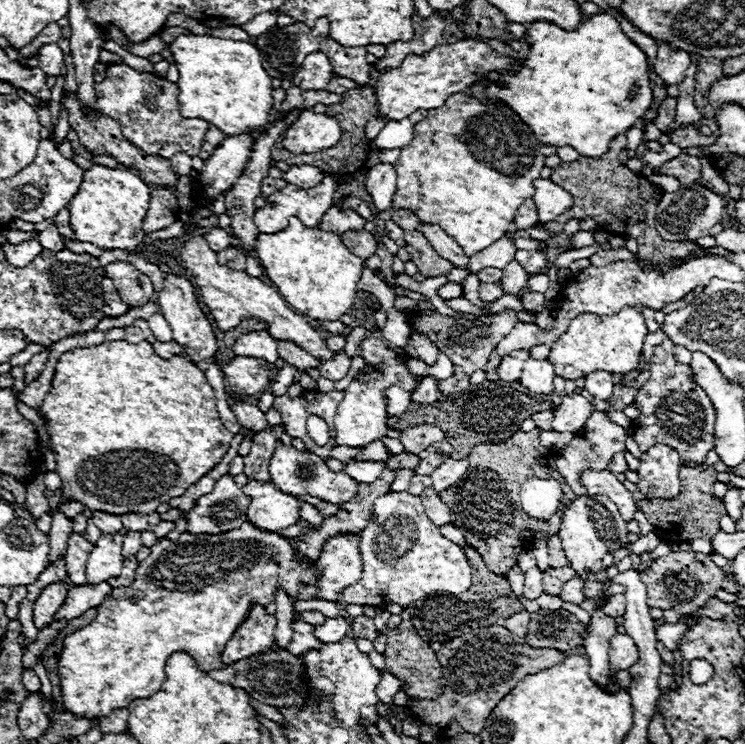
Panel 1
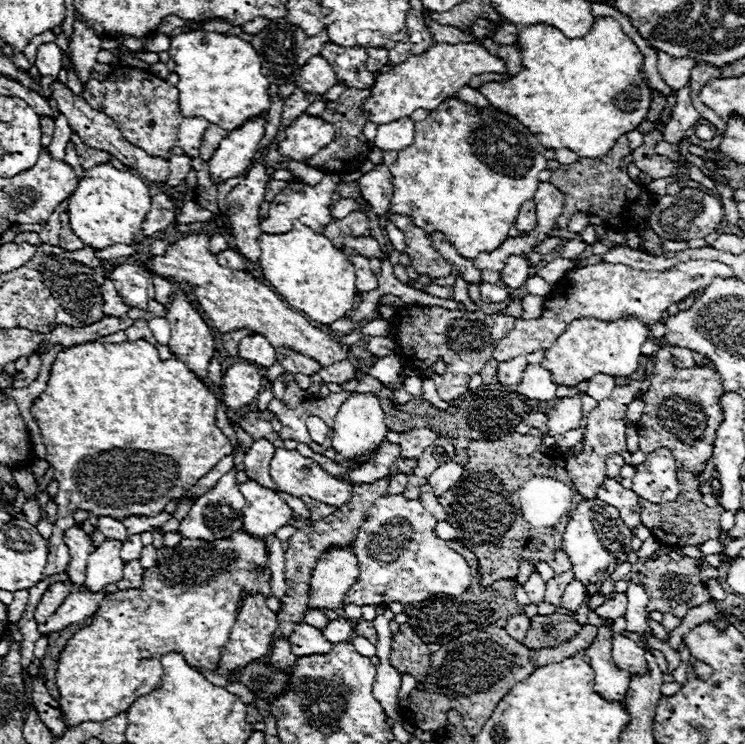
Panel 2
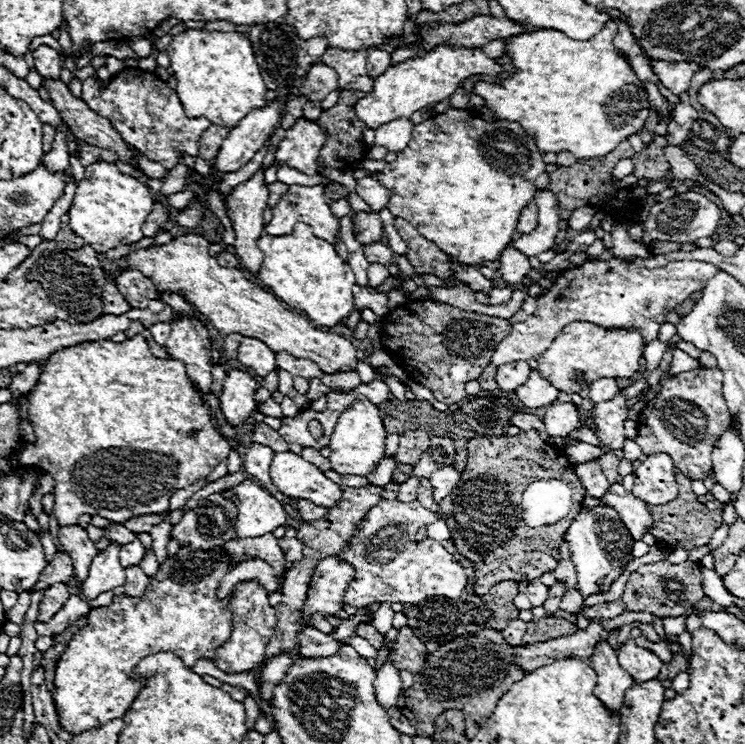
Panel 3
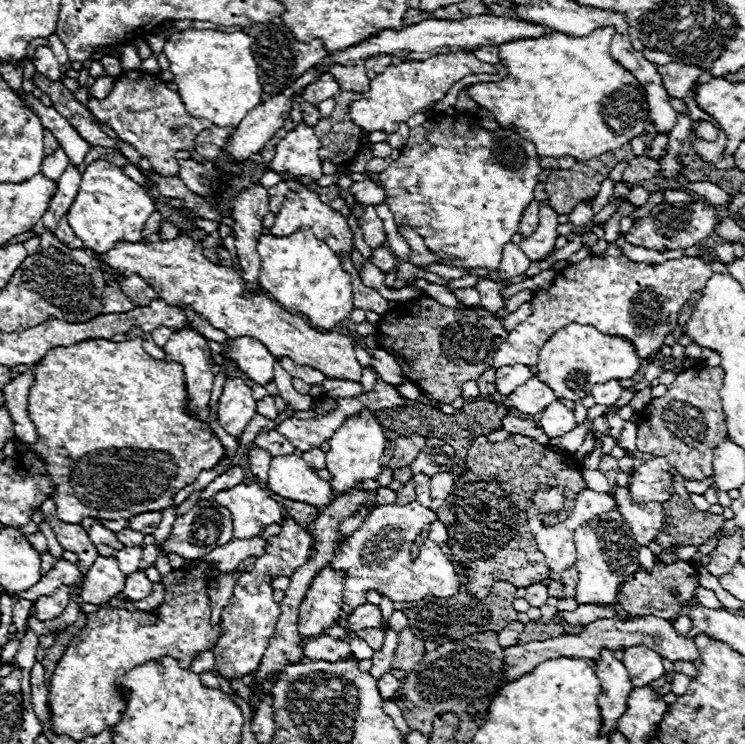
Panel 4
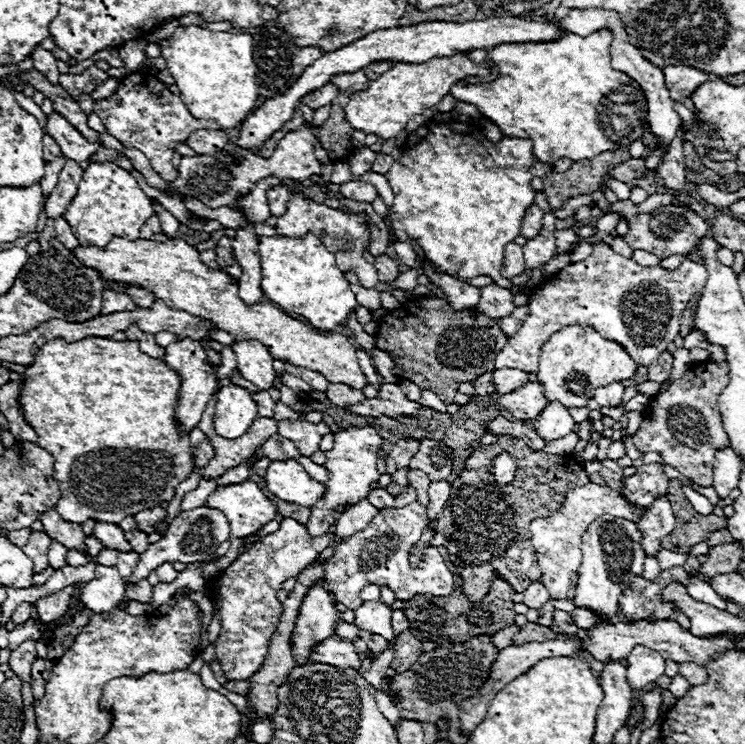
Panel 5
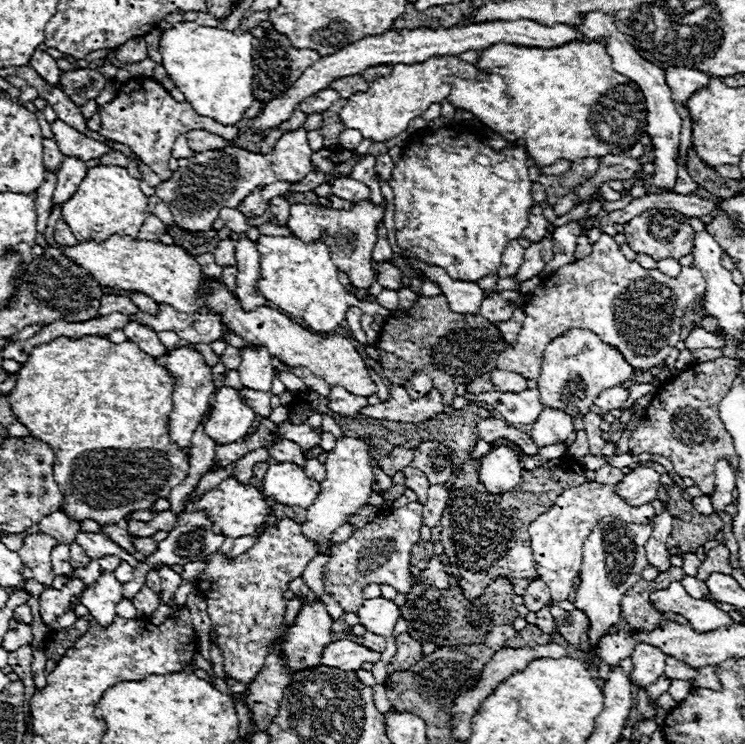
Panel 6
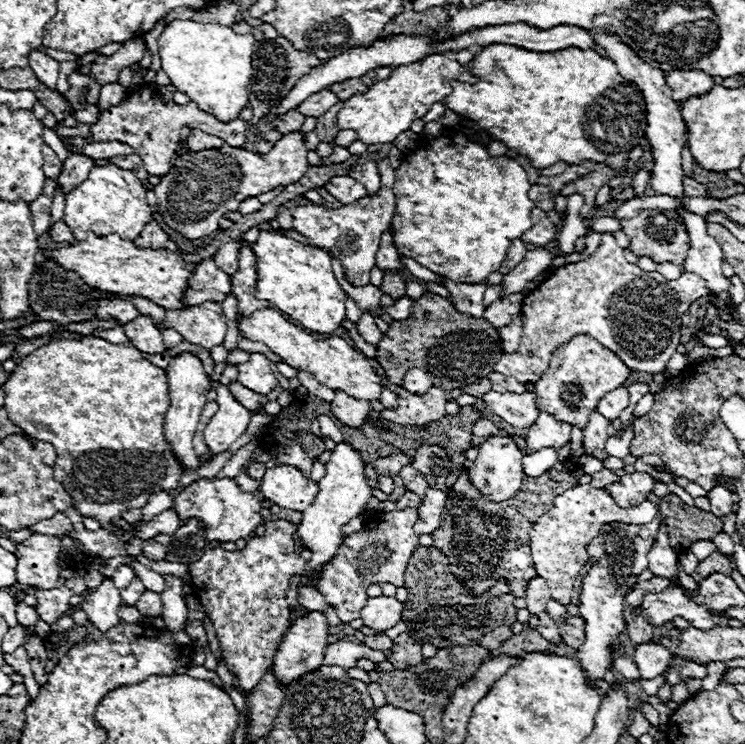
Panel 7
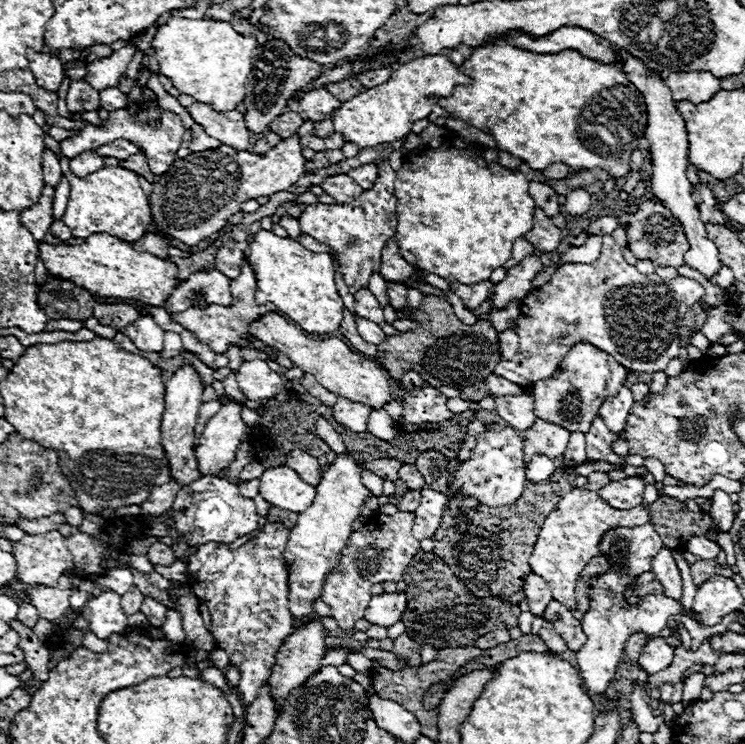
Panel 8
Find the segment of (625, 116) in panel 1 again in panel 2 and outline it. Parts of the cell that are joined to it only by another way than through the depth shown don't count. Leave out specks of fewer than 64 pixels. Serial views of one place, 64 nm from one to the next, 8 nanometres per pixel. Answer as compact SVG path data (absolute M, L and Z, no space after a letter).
M596 18L590 32L582 38L568 38L558 28L546 24L524 26L516 44L524 52L522 70L508 80L486 82L478 90L494 108L502 108L502 112L510 112L510 116L522 120L522 124L538 136L538 142L544 148L570 148L582 158L598 158L610 152L622 134L634 130L646 118L652 92L640 76L644 56L614 18Z

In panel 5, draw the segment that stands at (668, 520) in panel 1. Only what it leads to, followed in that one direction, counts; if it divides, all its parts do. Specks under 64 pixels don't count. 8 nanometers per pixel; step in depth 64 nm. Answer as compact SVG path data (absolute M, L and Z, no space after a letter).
M678 478L670 480L668 500L670 500L672 512L676 516L676 526L666 538L662 538L662 548L666 548L666 550L684 554L690 550L690 546L704 542L710 532L726 526L726 516L714 516L714 514L702 516L702 514L698 514L692 508L692 504L688 502L688 498L684 496L682 482Z

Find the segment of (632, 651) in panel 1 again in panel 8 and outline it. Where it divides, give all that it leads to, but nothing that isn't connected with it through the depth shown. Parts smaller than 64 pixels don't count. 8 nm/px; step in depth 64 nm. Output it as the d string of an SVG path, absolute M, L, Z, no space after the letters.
M652 638L646 648L642 648L638 664L648 674L656 674L664 670L672 662L672 648L666 644L664 638Z

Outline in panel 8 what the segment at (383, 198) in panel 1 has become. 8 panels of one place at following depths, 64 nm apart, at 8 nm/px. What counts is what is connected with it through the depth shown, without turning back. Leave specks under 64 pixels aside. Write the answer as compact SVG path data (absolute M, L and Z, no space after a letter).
M338 174L338 176L330 176L330 178L326 178L322 184L320 184L322 188L324 188L324 192L326 194L330 194L336 202L352 202L354 198L358 198L360 194L362 194L362 186L360 184L356 184L350 176L346 176L346 174Z

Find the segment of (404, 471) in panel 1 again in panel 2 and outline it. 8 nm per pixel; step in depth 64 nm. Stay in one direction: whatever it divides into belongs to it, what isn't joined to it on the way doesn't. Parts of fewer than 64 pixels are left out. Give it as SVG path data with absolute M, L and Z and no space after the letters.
M404 472L394 474L394 476L392 476L392 480L390 480L388 494L402 494L402 492L404 492L404 488L406 488L406 480L408 480L408 476L406 476Z

